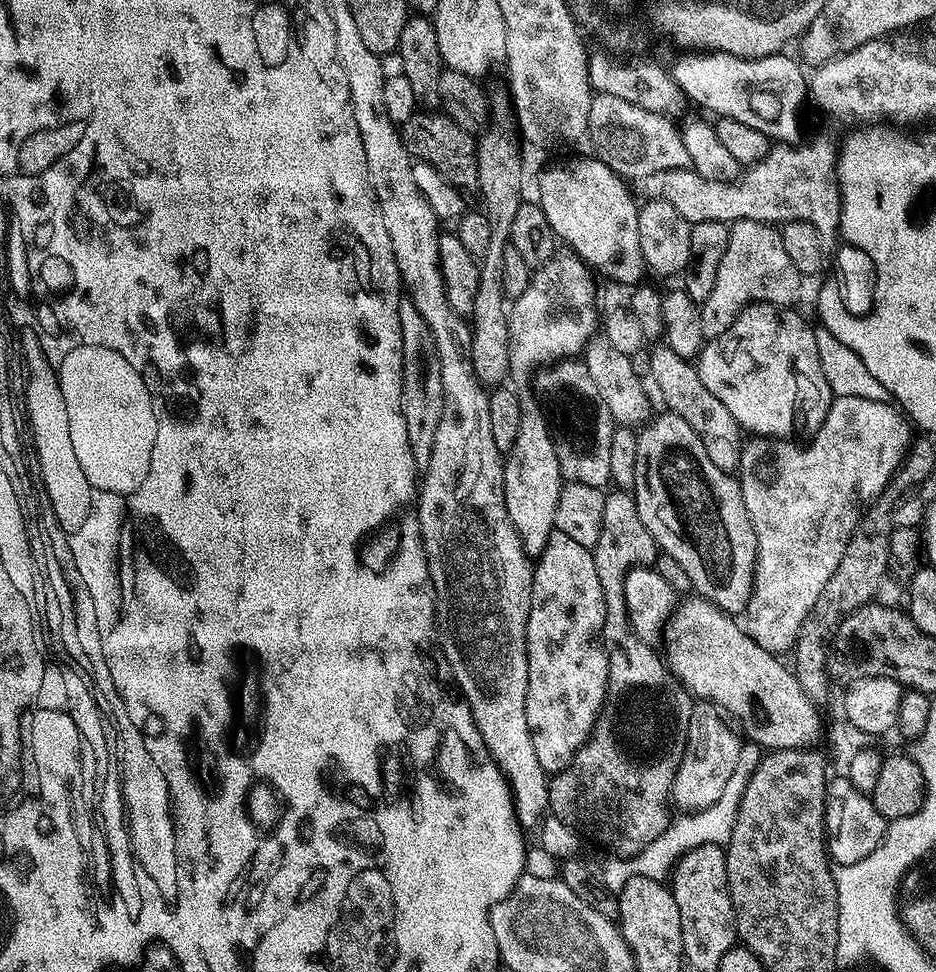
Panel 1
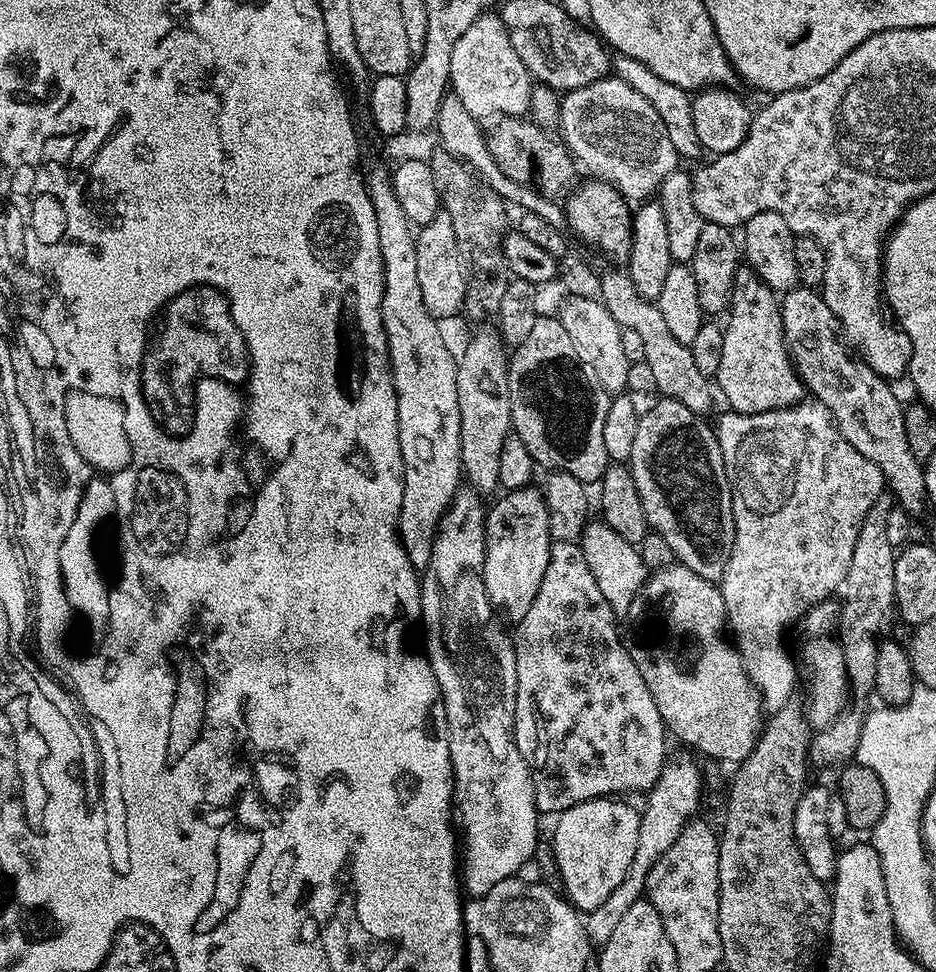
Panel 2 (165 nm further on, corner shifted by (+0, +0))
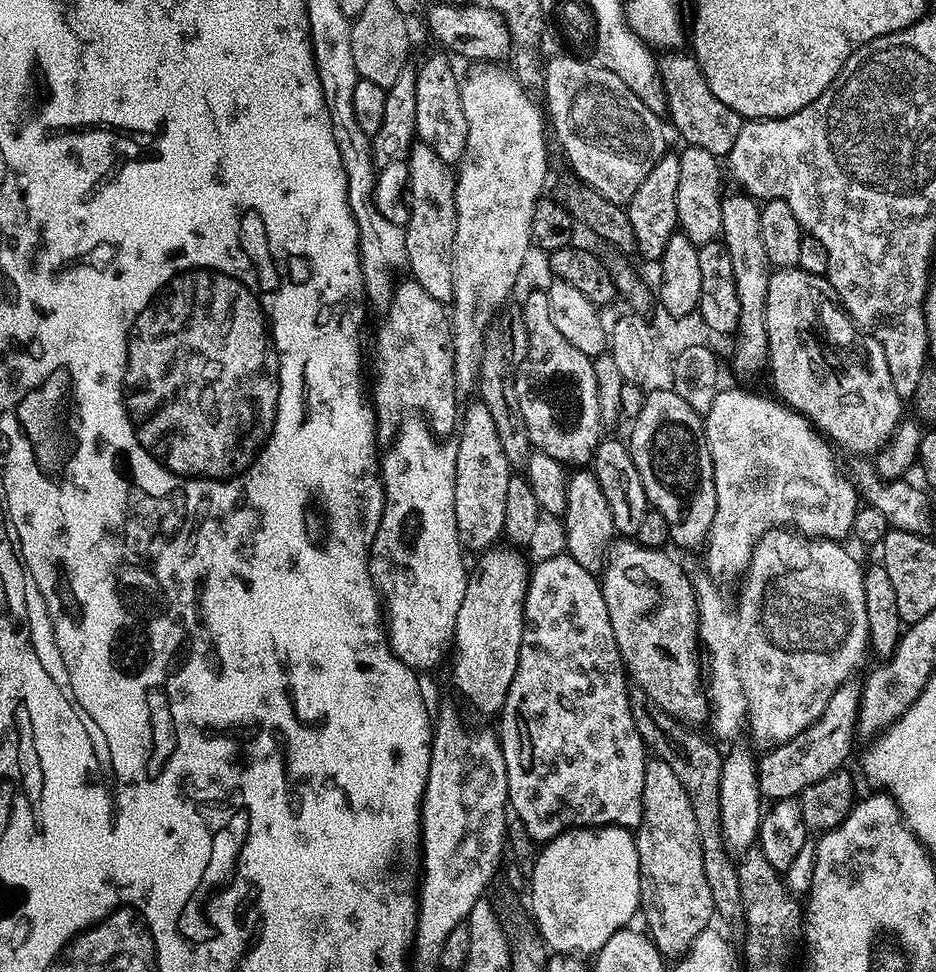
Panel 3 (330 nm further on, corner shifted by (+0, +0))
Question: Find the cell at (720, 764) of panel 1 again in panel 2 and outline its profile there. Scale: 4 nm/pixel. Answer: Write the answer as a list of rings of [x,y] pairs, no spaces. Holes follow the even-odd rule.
[[[672,760],[665,763],[660,777],[656,779],[656,785],[646,794],[648,805],[642,808],[640,829],[638,830],[638,850],[634,850],[634,862],[630,862],[630,870],[622,882],[618,882],[614,894],[606,898],[602,906],[587,913],[584,920],[584,929],[588,931],[588,939],[593,945],[602,946],[614,934],[622,914],[634,906],[645,895],[644,883],[648,872],[658,862],[658,858],[670,846],[674,846],[674,838],[682,834],[689,820],[697,815],[700,808],[700,791],[704,788],[704,780],[700,777],[700,768],[692,760]]]

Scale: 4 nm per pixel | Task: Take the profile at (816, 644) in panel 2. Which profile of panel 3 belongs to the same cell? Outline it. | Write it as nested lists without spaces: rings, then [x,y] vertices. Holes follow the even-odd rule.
[[[787,526],[782,528],[771,528],[770,531],[756,543],[756,549],[752,551],[752,557],[748,563],[748,571],[743,577],[744,585],[740,588],[740,597],[736,604],[731,604],[726,597],[720,593],[721,585],[707,574],[695,577],[696,585],[696,609],[700,619],[700,646],[706,657],[706,691],[714,709],[710,724],[716,727],[716,732],[722,739],[728,740],[740,732],[744,719],[748,716],[748,728],[752,736],[764,746],[775,746],[784,744],[790,738],[802,734],[806,726],[810,726],[822,714],[826,702],[838,690],[843,680],[853,679],[856,667],[864,660],[864,655],[869,655],[870,641],[868,638],[868,619],[866,618],[866,598],[864,597],[864,568],[850,553],[844,549],[843,543],[806,536],[803,532],[797,532]]]

